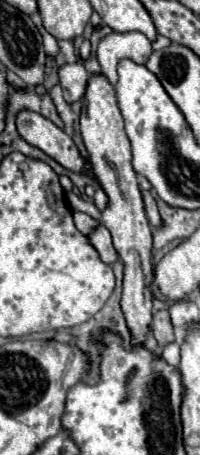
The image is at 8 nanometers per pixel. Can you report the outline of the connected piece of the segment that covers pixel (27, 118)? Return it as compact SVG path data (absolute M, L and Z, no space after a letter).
M22 111L16 117L16 127L22 139L42 149L48 157L56 159L62 167L74 173L88 173L88 161L80 155L74 141L52 121L34 111Z

